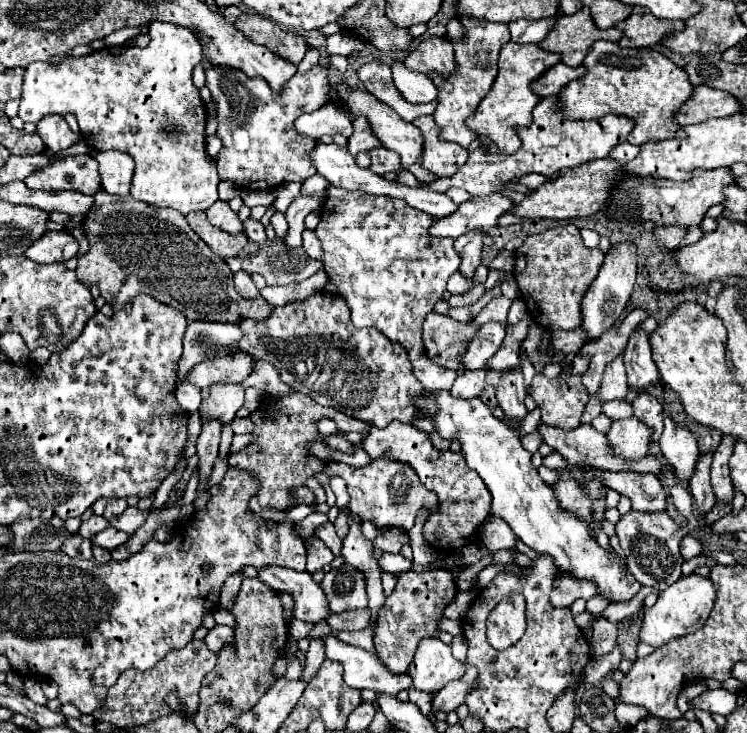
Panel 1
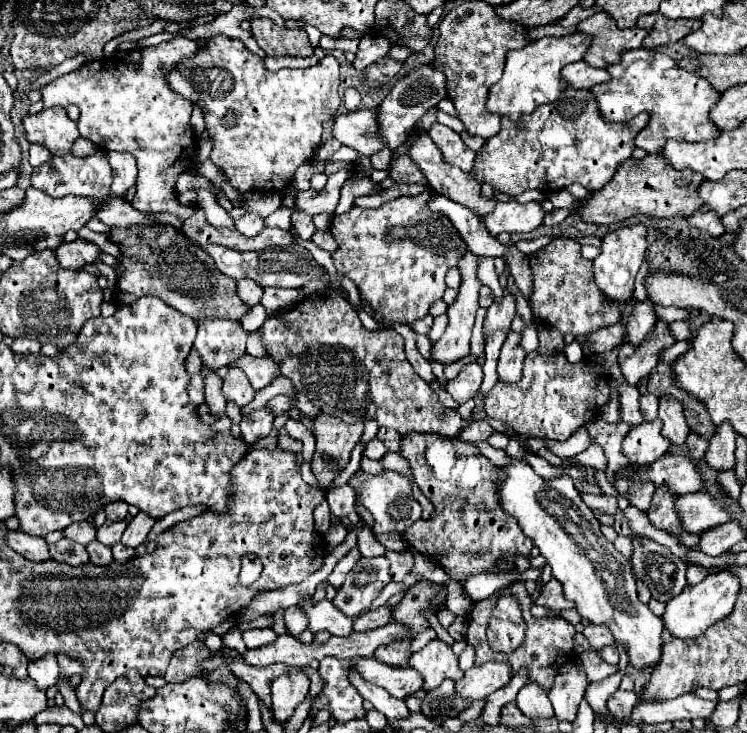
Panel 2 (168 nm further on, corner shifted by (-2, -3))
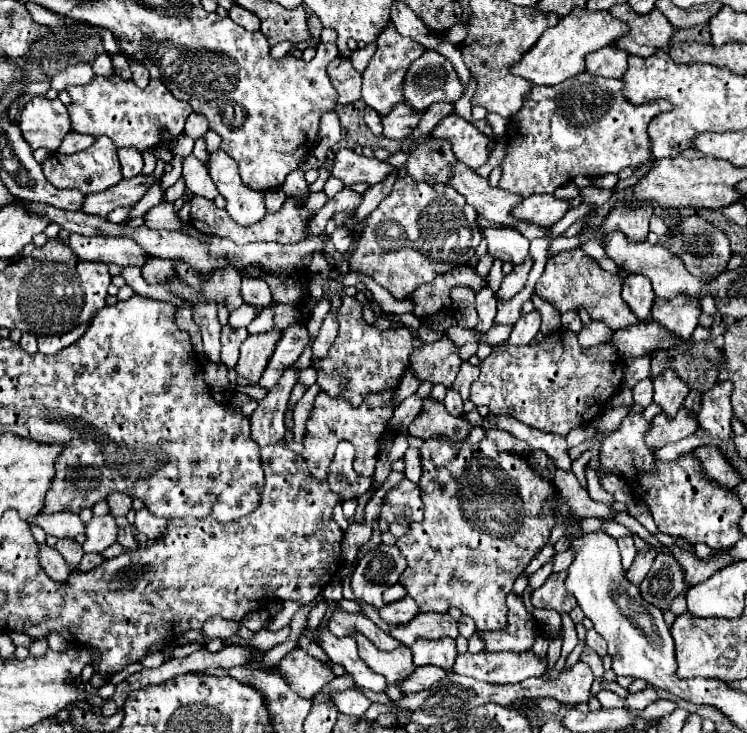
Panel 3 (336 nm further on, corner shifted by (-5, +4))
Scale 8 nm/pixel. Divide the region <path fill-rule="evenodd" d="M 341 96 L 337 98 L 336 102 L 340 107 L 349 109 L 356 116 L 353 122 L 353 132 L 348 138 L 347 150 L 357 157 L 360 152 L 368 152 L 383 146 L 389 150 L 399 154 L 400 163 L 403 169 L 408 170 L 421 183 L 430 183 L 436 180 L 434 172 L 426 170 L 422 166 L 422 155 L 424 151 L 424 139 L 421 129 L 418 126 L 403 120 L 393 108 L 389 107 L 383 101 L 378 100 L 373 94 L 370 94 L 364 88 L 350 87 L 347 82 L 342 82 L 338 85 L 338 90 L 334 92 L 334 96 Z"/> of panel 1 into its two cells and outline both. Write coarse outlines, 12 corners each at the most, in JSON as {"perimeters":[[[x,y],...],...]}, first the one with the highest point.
{"perimeters":[[[364,88],[334,92],[340,107],[365,116],[384,148],[421,183],[436,180],[422,166],[418,126]],[[356,116],[347,150],[357,157],[360,152],[379,148],[365,116]]]}

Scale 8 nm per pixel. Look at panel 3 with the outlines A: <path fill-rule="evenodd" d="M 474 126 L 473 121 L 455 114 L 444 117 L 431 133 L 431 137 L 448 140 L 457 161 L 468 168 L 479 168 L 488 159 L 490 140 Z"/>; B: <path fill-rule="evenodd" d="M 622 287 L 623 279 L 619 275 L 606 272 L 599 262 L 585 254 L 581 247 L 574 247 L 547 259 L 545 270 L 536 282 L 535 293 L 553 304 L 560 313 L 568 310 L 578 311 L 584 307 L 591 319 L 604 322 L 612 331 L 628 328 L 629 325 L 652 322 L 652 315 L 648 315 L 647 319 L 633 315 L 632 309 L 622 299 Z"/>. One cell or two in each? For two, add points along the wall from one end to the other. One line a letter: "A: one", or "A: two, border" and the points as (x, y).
A: one
B: one

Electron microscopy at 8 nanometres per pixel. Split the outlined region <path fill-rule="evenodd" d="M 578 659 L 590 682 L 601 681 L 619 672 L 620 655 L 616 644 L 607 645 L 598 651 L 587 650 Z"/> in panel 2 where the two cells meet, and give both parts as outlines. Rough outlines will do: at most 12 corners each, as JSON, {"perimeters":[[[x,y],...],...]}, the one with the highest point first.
{"perimeters":[[[616,644],[597,651],[599,657],[610,665],[618,665],[620,655]],[[594,650],[578,659],[590,682],[619,672],[618,665],[606,663]]]}

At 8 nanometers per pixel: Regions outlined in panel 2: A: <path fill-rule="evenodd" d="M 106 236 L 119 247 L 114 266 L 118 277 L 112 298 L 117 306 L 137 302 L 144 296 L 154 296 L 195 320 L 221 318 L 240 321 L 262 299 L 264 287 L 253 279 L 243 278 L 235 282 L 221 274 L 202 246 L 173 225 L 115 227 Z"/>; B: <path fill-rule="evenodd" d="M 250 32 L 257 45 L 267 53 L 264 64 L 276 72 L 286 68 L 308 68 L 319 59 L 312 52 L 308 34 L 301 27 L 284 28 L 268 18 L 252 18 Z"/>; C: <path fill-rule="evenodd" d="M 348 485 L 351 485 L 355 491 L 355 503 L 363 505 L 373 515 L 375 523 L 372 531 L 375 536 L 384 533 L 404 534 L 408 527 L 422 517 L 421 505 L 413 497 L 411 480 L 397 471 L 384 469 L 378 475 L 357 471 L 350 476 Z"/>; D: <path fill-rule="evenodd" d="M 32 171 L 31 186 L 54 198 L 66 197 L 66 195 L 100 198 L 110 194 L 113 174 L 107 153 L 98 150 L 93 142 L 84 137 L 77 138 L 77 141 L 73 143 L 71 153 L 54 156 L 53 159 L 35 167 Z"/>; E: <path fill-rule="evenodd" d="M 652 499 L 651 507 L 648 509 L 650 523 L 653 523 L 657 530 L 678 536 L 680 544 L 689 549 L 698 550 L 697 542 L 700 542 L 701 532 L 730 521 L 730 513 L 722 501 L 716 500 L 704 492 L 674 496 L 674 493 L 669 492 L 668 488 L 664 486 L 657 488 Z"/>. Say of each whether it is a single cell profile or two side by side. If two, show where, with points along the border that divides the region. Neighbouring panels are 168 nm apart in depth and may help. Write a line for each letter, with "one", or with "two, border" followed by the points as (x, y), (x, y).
A: two, border (236, 282), (235, 286), (238, 296), (251, 307)
B: two, border (312, 54), (304, 57), (275, 54), (267, 56)
C: one
D: two, border (98, 150), (86, 156), (77, 156), (70, 153)
E: two, border (674, 496), (672, 504), (673, 509), (677, 513), (679, 525), (685, 531), (698, 535)

